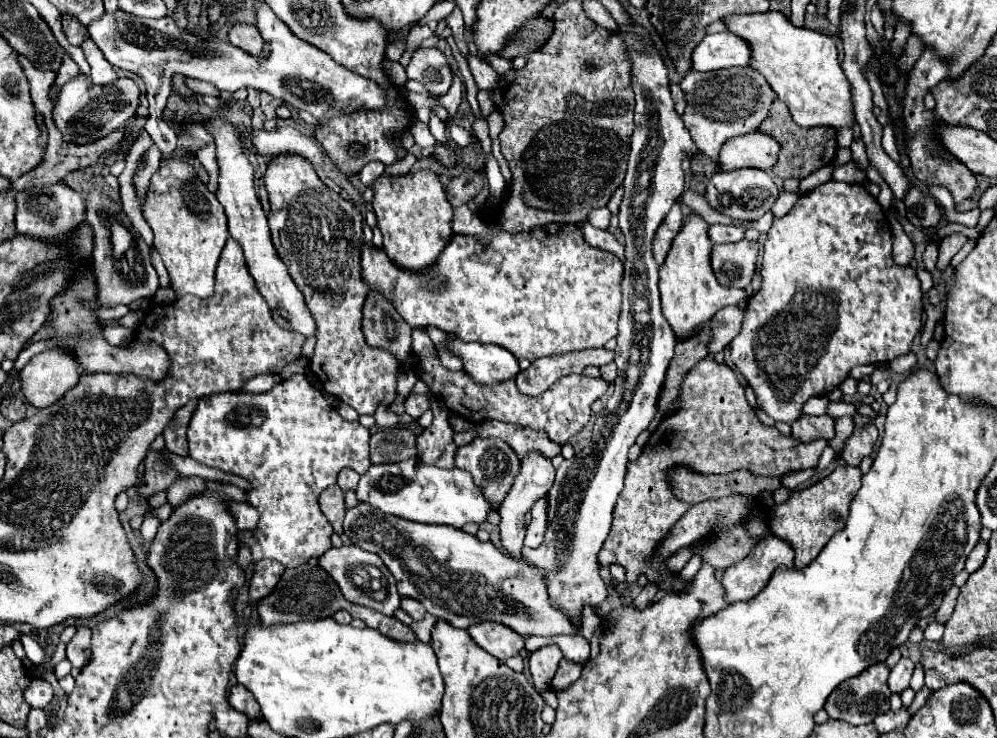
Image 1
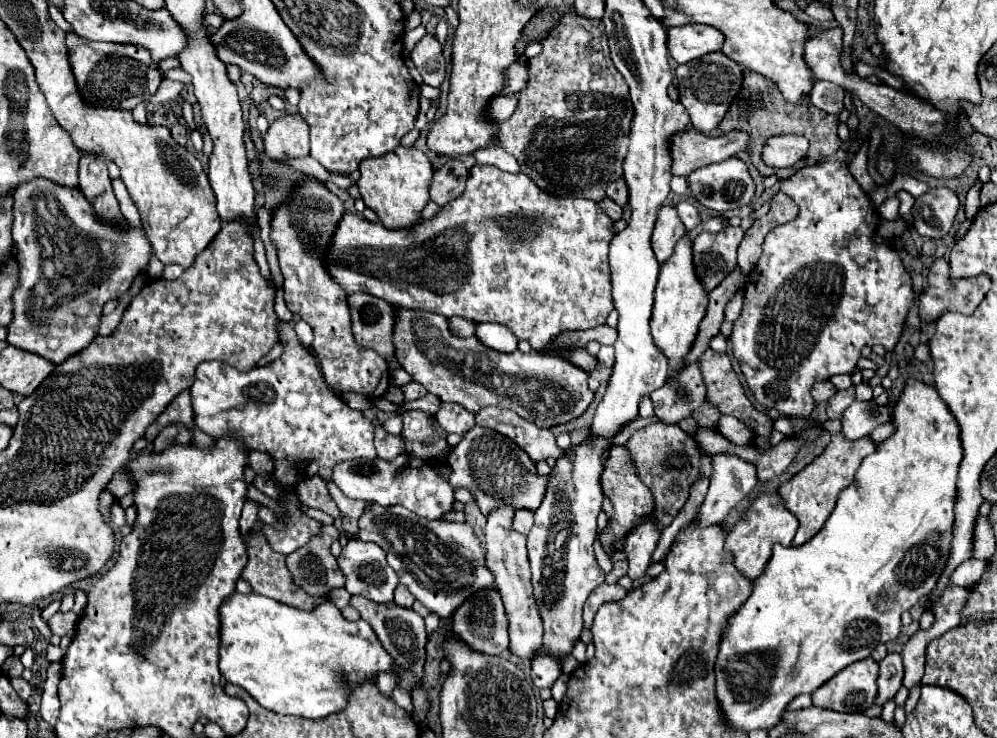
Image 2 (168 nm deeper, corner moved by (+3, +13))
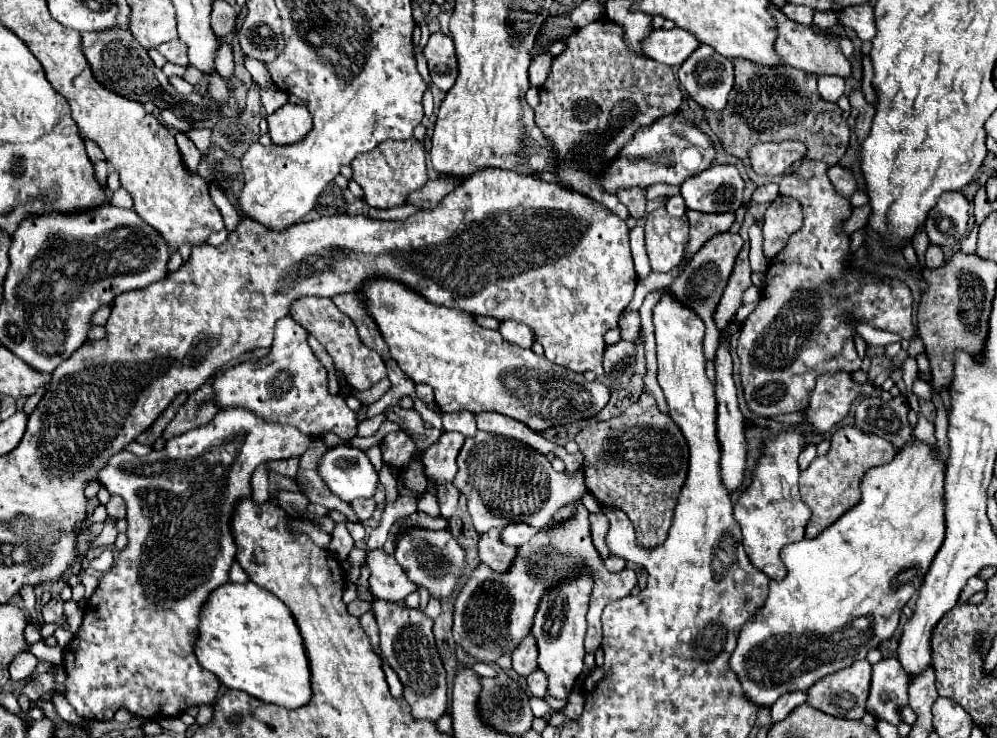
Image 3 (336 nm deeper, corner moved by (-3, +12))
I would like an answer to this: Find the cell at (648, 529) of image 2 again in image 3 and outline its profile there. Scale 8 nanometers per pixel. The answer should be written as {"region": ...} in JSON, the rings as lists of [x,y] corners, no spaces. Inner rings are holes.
{"region":[[[576,499],[574,503],[578,503],[578,511],[574,511],[574,519],[570,519],[570,523],[562,523],[562,527],[554,527],[554,531],[550,531],[550,535],[542,535],[542,531],[538,531],[534,535],[534,539],[530,539],[530,543],[524,543],[522,547],[518,547],[518,555],[514,557],[514,563],[510,565],[510,571],[506,571],[506,575],[498,575],[496,571],[492,571],[490,567],[486,567],[484,563],[480,563],[472,573],[468,583],[462,587],[462,591],[458,593],[456,601],[454,601],[454,639],[460,647],[464,647],[464,651],[468,651],[472,657],[476,657],[482,663],[492,665],[500,655],[504,653],[512,653],[520,641],[530,633],[532,629],[532,619],[534,613],[538,609],[538,603],[542,599],[542,595],[550,589],[556,587],[558,583],[578,575],[578,571],[590,571],[592,579],[594,579],[594,587],[590,593],[590,609],[588,609],[588,631],[586,631],[586,645],[588,645],[588,653],[594,653],[600,647],[602,641],[602,629],[600,629],[600,615],[602,609],[616,599],[622,599],[626,595],[630,595],[632,587],[636,585],[636,571],[626,567],[620,573],[612,573],[604,567],[600,553],[596,551],[592,537],[590,537],[590,523],[588,523],[588,509]]]}

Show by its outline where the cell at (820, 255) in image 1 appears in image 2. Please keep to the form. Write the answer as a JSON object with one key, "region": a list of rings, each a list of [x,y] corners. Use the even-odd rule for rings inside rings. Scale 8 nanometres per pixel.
{"region":[[[828,160],[800,168],[794,176],[782,180],[780,190],[796,202],[800,212],[792,222],[768,232],[762,256],[746,276],[744,308],[734,322],[730,340],[734,358],[740,362],[754,398],[764,408],[776,408],[784,416],[808,418],[814,410],[810,396],[814,382],[836,374],[850,374],[864,346],[880,344],[888,352],[896,348],[908,308],[914,302],[914,290],[898,252],[874,242],[880,214],[850,174],[846,162]]]}

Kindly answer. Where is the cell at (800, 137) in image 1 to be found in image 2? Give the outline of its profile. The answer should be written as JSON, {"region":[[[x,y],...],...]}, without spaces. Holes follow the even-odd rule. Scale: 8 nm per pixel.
{"region":[[[744,70],[744,84],[742,84],[742,90],[738,92],[736,100],[732,102],[728,114],[724,116],[724,120],[720,122],[720,130],[722,132],[730,132],[730,130],[746,130],[750,132],[752,136],[752,144],[748,146],[750,154],[752,154],[752,162],[756,164],[756,168],[764,174],[764,176],[770,176],[770,174],[776,174],[778,176],[778,170],[776,168],[768,168],[764,162],[762,162],[762,146],[764,142],[770,138],[770,136],[776,136],[776,134],[798,134],[798,136],[804,136],[808,138],[810,142],[810,148],[808,148],[808,154],[806,154],[806,162],[800,162],[796,164],[794,168],[798,170],[800,166],[804,164],[816,164],[820,160],[824,160],[826,156],[832,156],[838,148],[840,148],[840,138],[838,138],[838,116],[834,114],[826,114],[824,110],[816,108],[814,104],[810,102],[804,102],[802,106],[794,106],[794,104],[788,104],[780,90],[776,88],[776,84],[768,78],[762,78],[760,74],[752,72],[752,70]]]}

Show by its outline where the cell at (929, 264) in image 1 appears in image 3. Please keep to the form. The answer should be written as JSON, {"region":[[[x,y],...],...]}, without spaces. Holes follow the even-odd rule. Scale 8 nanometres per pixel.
{"region":[[[928,245],[928,251],[926,251],[926,267],[930,269],[936,269],[936,267],[942,267],[944,265],[944,253],[938,245]]]}

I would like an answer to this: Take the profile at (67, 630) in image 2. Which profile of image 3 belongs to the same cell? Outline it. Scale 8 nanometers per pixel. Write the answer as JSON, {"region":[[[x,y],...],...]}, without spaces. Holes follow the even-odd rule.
{"region":[[[52,597],[44,607],[42,607],[42,617],[44,623],[54,623],[58,619],[62,619],[62,599],[60,597]]]}

